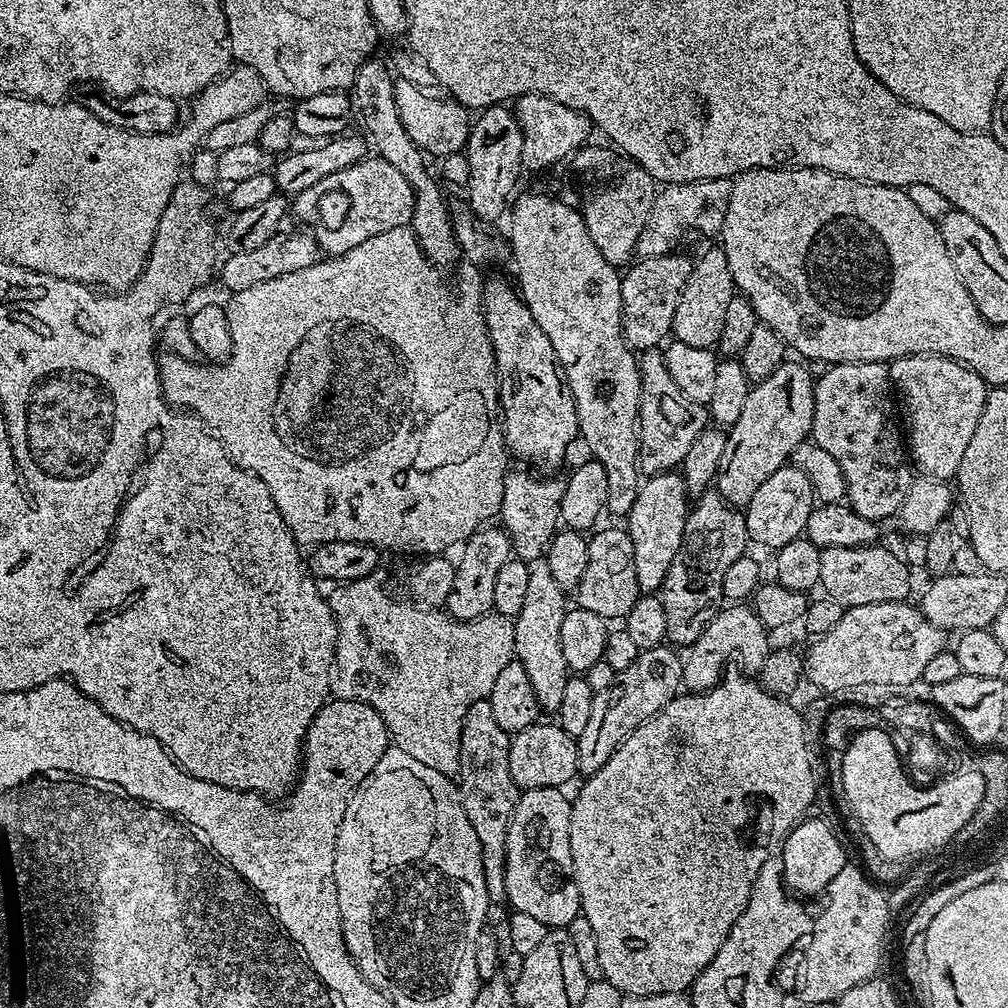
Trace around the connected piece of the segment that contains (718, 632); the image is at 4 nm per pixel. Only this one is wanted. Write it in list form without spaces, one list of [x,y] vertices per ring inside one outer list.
[[[728,606],[717,612],[716,617],[706,626],[702,638],[698,638],[691,645],[692,657],[684,660],[683,687],[689,693],[701,694],[709,692],[719,685],[725,675],[724,663],[740,656],[739,671],[744,674],[759,673],[761,666],[766,662],[770,645],[768,645],[769,629],[756,617],[755,611],[748,606]]]

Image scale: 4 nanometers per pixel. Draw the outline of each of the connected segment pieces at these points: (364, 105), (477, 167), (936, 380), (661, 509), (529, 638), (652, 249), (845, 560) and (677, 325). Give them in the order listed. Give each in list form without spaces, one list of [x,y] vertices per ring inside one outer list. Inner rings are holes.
[[[370,58],[367,63],[360,67],[356,75],[354,85],[354,104],[358,109],[358,116],[364,119],[363,131],[370,137],[371,143],[378,151],[379,159],[390,162],[406,182],[414,190],[416,202],[414,204],[414,214],[410,225],[416,234],[416,240],[420,243],[420,248],[424,256],[431,264],[436,265],[441,270],[447,270],[457,259],[461,259],[460,243],[456,240],[456,230],[453,224],[452,208],[448,200],[444,197],[441,181],[432,177],[432,172],[428,169],[429,161],[426,153],[423,152],[414,142],[414,138],[406,132],[406,126],[402,124],[402,118],[398,116],[398,102],[396,101],[397,77],[393,69],[384,60]]]
[[[497,106],[495,108],[486,108],[477,116],[480,117],[475,117],[466,149],[471,170],[471,179],[466,187],[469,200],[467,200],[467,203],[481,225],[493,226],[492,224],[498,223],[503,216],[505,219],[518,202],[518,198],[524,195],[526,191],[524,179],[527,178],[528,172],[530,173],[530,165],[524,154],[524,131],[519,121],[516,120],[516,113],[511,107]]]
[[[909,356],[893,360],[890,371],[902,405],[906,448],[915,471],[924,478],[955,477],[988,400],[989,389],[984,380],[974,374],[972,368],[965,368],[957,360],[947,360],[945,356]]]
[[[673,470],[661,476],[652,476],[641,483],[638,498],[634,498],[634,506],[628,511],[626,517],[626,531],[630,542],[634,542],[634,574],[638,574],[638,586],[641,593],[656,594],[663,589],[664,579],[670,570],[670,562],[674,562],[684,541],[689,511],[690,497],[684,486],[684,478],[679,471]]]
[[[519,612],[514,618],[513,644],[516,660],[524,668],[541,711],[554,714],[562,704],[569,672],[562,658],[561,630],[566,612]]]
[[[703,180],[693,184],[670,184],[658,192],[658,211],[652,215],[642,238],[638,238],[636,256],[671,256],[687,236],[716,236],[724,230],[724,212],[733,190],[733,181]]]
[[[826,548],[820,553],[822,574],[820,588],[823,595],[847,610],[856,606],[874,606],[884,602],[901,603],[912,592],[912,576],[908,564],[888,548]]]
[[[723,247],[712,248],[699,261],[695,261],[692,277],[688,279],[682,302],[672,323],[672,336],[686,342],[686,346],[715,349],[720,343],[720,336],[726,326],[726,310],[730,307],[733,296],[737,295],[736,283],[730,274],[730,262]]]

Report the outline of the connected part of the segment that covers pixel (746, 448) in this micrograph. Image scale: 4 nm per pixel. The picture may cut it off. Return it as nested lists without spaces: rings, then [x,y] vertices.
[[[785,362],[768,380],[757,383],[748,393],[746,407],[742,410],[742,418],[738,418],[738,422],[733,424],[727,433],[727,457],[714,483],[720,497],[727,504],[746,506],[750,498],[758,494],[758,486],[762,486],[762,482],[766,482],[766,478],[770,478],[774,470],[785,467],[798,448],[811,437],[816,385],[814,376],[803,368],[805,367],[803,363],[800,364]]]

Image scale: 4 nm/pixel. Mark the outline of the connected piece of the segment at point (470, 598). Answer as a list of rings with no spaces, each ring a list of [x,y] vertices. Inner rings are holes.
[[[485,527],[464,541],[460,556],[454,564],[454,582],[447,602],[447,615],[457,621],[482,619],[494,609],[494,585],[497,575],[508,560],[513,559],[512,544],[503,527]]]

